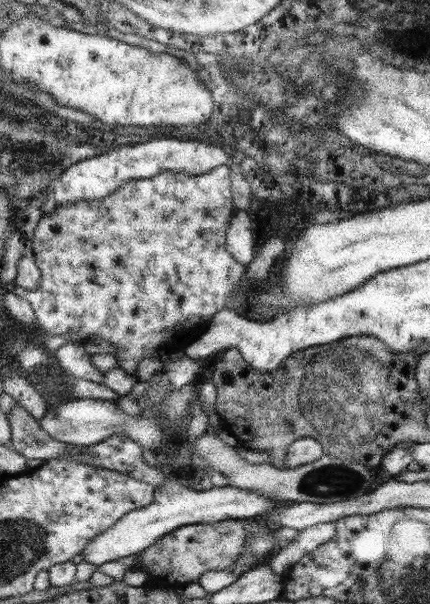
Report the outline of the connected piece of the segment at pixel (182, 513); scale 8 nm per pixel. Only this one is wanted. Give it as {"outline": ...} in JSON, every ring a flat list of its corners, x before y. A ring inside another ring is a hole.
{"outline":[[164,471,165,479,156,489,154,501,142,509,125,514,113,528,100,533,82,552,84,561,100,566,125,556,139,556,165,534,191,524,217,523,234,518,244,522,259,519,264,513,280,509,287,504,278,499,264,497,254,491,241,490,235,486,214,487,211,490,193,490,172,478]]}

